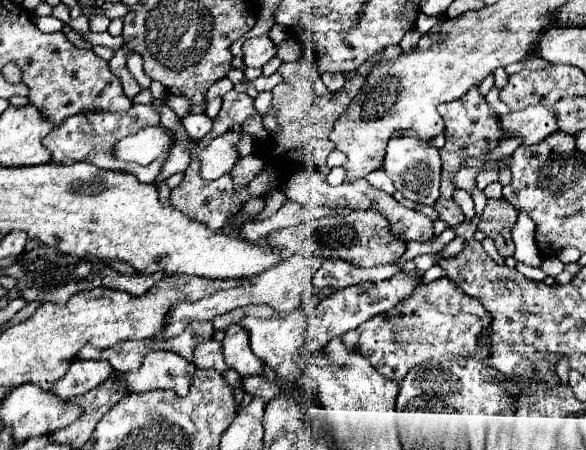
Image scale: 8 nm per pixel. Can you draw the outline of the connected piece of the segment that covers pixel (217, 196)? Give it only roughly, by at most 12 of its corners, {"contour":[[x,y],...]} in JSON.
{"contour":[[191,154],[169,200],[185,214],[225,222],[255,196],[231,174],[199,176]]}

